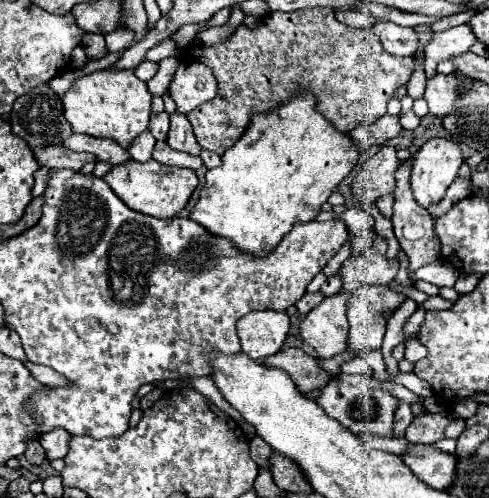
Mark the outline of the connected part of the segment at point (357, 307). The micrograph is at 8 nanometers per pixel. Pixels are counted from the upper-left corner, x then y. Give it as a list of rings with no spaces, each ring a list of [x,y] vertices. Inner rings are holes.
[[[388,285],[386,286],[361,286],[355,292],[351,292],[349,299],[347,316],[349,316],[349,346],[347,352],[357,354],[357,356],[367,356],[369,352],[381,348],[383,336],[385,336],[385,318],[391,314],[401,300],[405,300],[403,294],[391,292]]]

